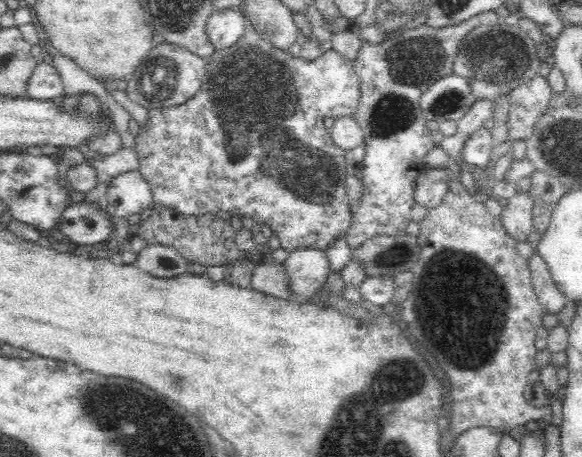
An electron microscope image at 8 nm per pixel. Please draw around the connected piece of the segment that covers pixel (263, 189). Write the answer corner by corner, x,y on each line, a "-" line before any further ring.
249,20
244,24
243,37
234,46
226,50
217,50
207,60
206,74
203,85
197,94
184,105
165,108
148,109
145,122
139,125
139,132
135,136
135,153
137,153
138,168
143,178
149,183
152,198
169,208
188,214
198,215
228,212
237,218
251,218
255,224
265,224
269,230
279,238
280,247
285,252
311,249
326,253
329,246
343,238
352,223
353,210
349,206
349,195
346,190
346,169
348,168
345,152
335,146
330,129
323,125
325,118
354,118
360,99
360,81
351,60
341,56
332,49
315,60
307,60
301,56
292,56
287,51
274,48
253,29

